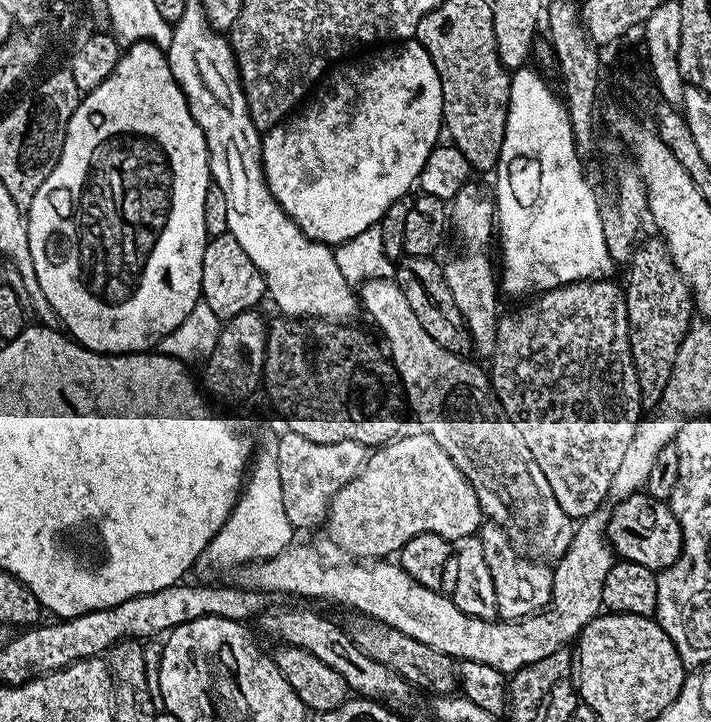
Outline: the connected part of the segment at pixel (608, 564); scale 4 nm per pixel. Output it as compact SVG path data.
M601 506L596 512L581 519L575 525L572 542L568 553L555 561L552 574L552 600L543 612L535 616L526 616L523 620L483 620L470 618L470 614L462 614L458 606L454 606L451 595L444 595L435 588L422 586L406 570L402 570L396 562L348 562L352 564L324 564L324 560L308 544L293 543L282 554L269 560L257 560L255 564L246 564L239 569L239 587L255 588L262 592L279 594L289 592L292 596L323 597L326 600L337 600L350 608L357 608L359 615L373 621L397 628L410 638L418 638L426 646L434 646L434 650L442 650L442 654L451 656L457 661L469 660L482 662L486 666L494 666L494 670L511 674L527 664L538 662L538 658L546 658L546 654L554 654L554 650L571 645L579 637L580 631L586 627L601 611L604 599L602 586L606 582L606 574L610 574L614 563L614 553L608 543L607 507Z

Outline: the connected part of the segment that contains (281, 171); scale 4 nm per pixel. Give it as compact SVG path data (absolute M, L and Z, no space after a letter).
M414 38L397 43L393 48L396 49L386 53L385 56L364 56L361 60L349 59L347 62L337 63L319 81L318 87L311 93L310 99L299 111L289 115L263 133L260 157L264 160L264 177L269 190L272 191L272 197L280 203L284 213L308 237L320 244L337 246L346 243L348 239L352 239L358 234L362 234L367 228L379 225L382 221L380 219L387 214L388 207L398 203L419 181L422 166L426 166L426 158L430 158L433 148L437 147L439 141L436 139L442 136L442 117L444 115L442 110L442 82L438 78L438 70L434 70L434 62L430 58L430 54L426 54L426 50Z

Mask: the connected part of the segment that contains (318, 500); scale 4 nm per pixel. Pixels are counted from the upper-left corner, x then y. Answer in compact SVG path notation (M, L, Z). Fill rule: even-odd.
M285 431L284 437L276 440L276 457L278 458L278 482L282 482L282 507L286 509L286 518L290 518L293 529L316 528L325 523L332 500L355 476L360 475L370 455L369 449L358 442L339 440L333 444L310 442L302 434Z

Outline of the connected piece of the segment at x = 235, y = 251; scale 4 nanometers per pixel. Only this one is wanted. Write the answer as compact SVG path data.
M229 235L214 237L204 245L200 295L203 303L208 304L210 310L214 310L214 314L218 314L221 322L243 312L253 311L257 307L256 303L265 299L264 276L258 270L258 266L250 262L246 250L238 246L238 238Z

